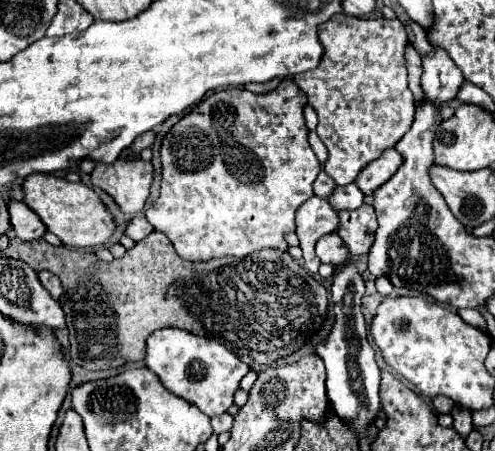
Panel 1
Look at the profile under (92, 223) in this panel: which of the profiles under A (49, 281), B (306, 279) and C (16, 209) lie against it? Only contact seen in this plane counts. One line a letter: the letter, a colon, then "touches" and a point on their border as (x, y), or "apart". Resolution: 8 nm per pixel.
A: apart
B: touches (77, 248)
C: touches (36, 214)

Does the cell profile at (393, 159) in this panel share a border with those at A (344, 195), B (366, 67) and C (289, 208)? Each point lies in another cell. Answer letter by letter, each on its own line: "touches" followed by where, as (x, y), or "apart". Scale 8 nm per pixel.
A: touches (358, 188)
B: touches (372, 161)
C: apart

